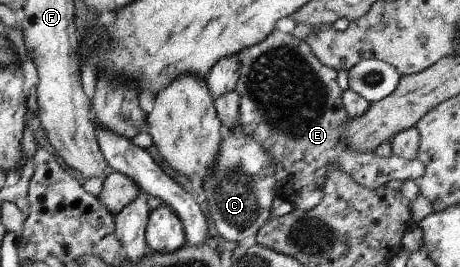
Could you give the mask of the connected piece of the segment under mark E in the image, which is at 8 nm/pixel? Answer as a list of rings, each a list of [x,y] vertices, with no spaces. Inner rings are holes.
[[[275,30],[259,45],[240,50],[238,123],[249,138],[264,146],[275,168],[277,196],[288,200],[294,209],[311,210],[324,194],[325,178],[331,164],[371,190],[391,182],[421,178],[425,166],[416,158],[405,160],[393,153],[382,157],[375,152],[351,152],[345,144],[345,124],[351,120],[342,103],[337,84],[338,72],[325,66],[308,43]]]

